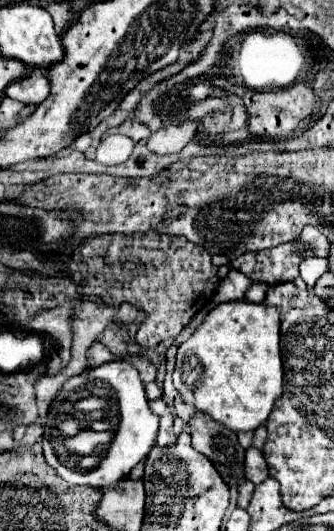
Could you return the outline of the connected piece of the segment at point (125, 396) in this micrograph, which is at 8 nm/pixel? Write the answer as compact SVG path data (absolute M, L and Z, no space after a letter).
M110 361L110 363L104 363L100 367L84 371L84 383L94 381L94 379L108 383L116 391L118 411L120 411L118 431L116 431L106 455L102 457L102 461L94 469L84 471L84 473L70 473L70 469L64 469L62 477L72 485L90 485L90 487L102 489L102 487L108 487L108 485L116 485L120 479L124 479L132 471L132 467L136 463L144 461L144 457L152 449L156 435L158 435L158 417L150 411L140 375L138 375L136 367L130 365L128 361Z

